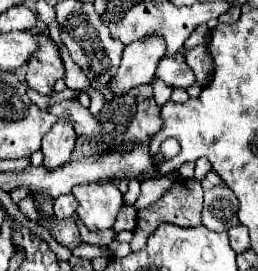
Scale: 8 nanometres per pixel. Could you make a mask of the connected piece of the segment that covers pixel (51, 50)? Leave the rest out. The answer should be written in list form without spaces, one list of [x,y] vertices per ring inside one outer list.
[[[41,33],[39,47],[27,65],[27,85],[41,95],[49,95],[53,93],[55,81],[61,79],[63,75],[65,65],[59,55],[59,47],[47,33]]]

